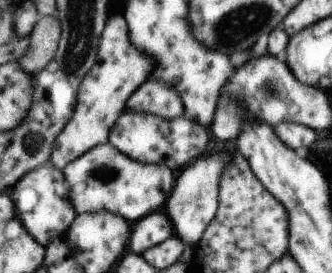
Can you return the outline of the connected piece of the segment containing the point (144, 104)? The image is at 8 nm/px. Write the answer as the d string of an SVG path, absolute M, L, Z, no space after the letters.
M146 81L128 99L128 111L156 117L178 117L184 113L182 99L160 81Z

